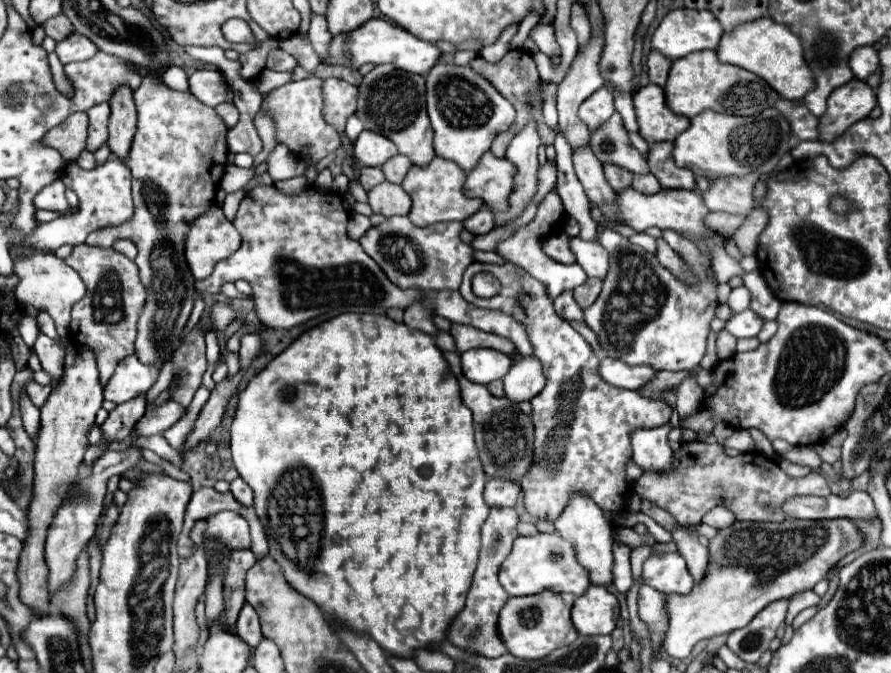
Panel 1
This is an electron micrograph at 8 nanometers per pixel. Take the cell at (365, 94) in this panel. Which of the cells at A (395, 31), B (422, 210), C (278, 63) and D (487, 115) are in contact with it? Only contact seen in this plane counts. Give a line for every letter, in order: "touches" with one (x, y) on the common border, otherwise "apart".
A: touches (400, 69)
B: touches (424, 166)
C: apart
D: touches (428, 116)

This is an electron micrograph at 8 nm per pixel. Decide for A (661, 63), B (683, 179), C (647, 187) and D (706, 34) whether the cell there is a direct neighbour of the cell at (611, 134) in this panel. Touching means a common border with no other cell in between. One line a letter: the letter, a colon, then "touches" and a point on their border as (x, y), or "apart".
A: apart
B: touches (647, 163)
C: touches (640, 173)
D: apart

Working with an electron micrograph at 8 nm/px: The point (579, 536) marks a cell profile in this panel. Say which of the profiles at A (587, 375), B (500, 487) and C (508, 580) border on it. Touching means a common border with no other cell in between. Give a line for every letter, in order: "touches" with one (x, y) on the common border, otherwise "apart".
A: touches (591, 499)
B: apart
C: touches (576, 556)

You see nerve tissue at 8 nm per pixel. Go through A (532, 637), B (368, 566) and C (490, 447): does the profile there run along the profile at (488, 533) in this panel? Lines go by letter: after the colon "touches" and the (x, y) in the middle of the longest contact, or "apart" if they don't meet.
A: touches (497, 626)
B: touches (473, 575)
C: apart

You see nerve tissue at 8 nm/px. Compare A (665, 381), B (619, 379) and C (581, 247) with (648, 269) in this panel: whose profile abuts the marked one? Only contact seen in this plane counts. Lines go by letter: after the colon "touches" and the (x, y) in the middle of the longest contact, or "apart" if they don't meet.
A: touches (674, 371)
B: touches (630, 364)
C: touches (608, 257)

